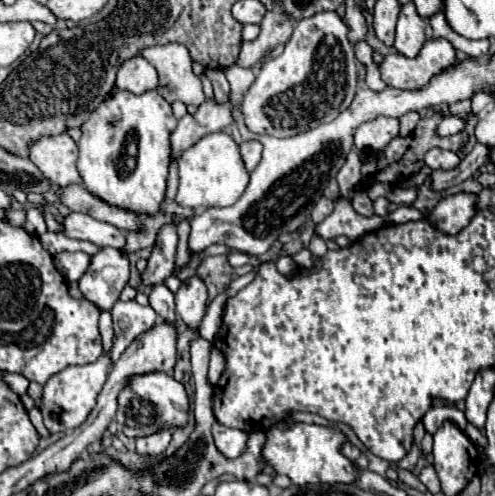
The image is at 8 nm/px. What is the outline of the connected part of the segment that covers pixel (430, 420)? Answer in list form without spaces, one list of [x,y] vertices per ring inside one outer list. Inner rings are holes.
[[[456,406],[430,408],[430,410],[424,414],[424,418],[422,418],[422,422],[424,422],[424,426],[426,426],[426,430],[428,430],[430,434],[434,434],[436,428],[440,428],[440,424],[442,424],[444,420],[452,420],[460,430],[466,428],[466,416],[464,416],[464,412],[458,410]]]

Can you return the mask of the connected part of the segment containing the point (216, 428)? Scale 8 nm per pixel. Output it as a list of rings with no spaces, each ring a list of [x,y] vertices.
[[[214,422],[212,434],[214,434],[216,448],[218,448],[226,458],[238,458],[238,456],[246,450],[248,434],[246,434],[244,430],[238,430],[238,428],[226,428],[226,426]]]

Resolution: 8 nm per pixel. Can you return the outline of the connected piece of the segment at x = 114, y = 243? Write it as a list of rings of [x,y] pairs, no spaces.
[[[70,212],[68,216],[64,216],[62,226],[64,226],[64,236],[68,238],[88,240],[96,246],[110,246],[110,248],[124,246],[124,234],[116,226],[94,220],[92,216],[82,212]]]

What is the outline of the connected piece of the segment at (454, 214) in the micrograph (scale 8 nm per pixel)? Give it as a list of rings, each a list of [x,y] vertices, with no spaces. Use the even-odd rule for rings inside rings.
[[[466,192],[442,198],[430,212],[430,222],[446,234],[458,234],[464,226],[468,226],[472,216],[476,216],[476,202],[478,196]]]

